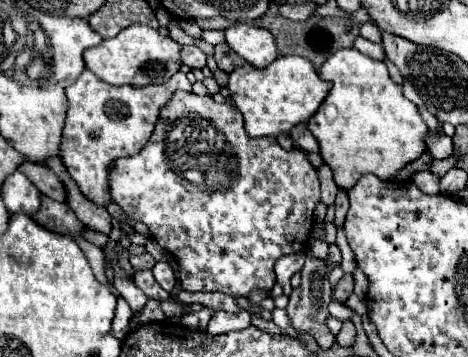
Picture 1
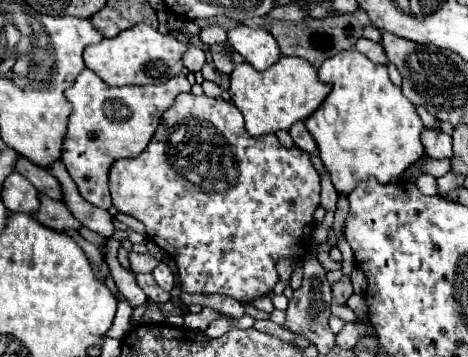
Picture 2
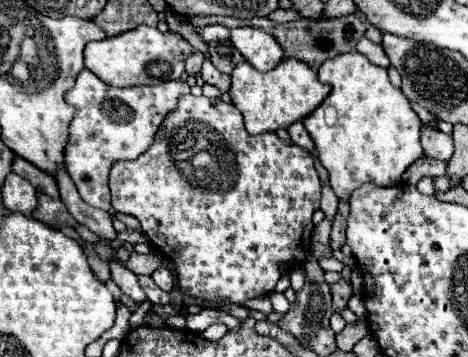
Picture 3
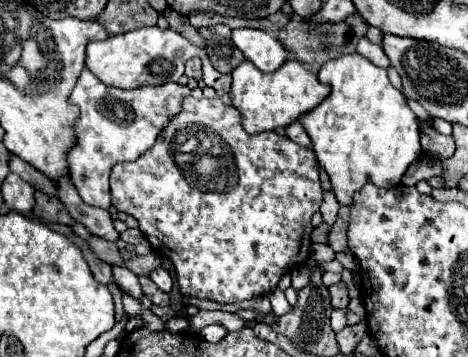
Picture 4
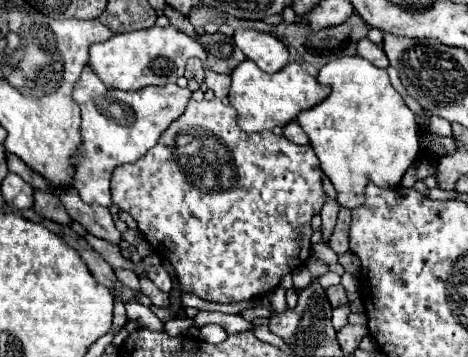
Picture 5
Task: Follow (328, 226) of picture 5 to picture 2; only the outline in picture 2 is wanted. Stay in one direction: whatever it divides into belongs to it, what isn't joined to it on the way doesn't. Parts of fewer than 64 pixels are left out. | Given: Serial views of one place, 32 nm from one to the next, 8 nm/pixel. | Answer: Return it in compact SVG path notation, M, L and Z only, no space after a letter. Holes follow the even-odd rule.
M326 170L322 176L320 176L320 182L322 182L322 206L326 210L336 210L336 198L338 198L338 192L330 180L330 172Z

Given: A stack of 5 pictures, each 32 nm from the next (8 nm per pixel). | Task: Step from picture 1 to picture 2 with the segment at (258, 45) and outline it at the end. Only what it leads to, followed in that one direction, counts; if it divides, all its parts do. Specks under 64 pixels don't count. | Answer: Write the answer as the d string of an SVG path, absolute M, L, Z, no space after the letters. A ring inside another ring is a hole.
M240 24L228 30L228 42L256 70L266 70L280 58L276 40L264 28L250 28L246 24Z

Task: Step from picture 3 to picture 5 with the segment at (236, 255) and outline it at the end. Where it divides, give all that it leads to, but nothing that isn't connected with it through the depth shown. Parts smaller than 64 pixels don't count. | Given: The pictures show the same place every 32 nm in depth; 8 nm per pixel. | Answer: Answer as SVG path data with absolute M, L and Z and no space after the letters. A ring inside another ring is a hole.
M190 98L186 104L186 110L180 118L176 118L160 136L158 144L150 148L140 160L134 164L122 164L112 172L112 204L116 204L120 210L128 212L136 222L138 230L144 234L144 238L150 242L152 250L168 258L176 270L176 278L180 282L182 292L194 294L202 300L212 300L220 304L230 304L230 302L240 302L240 300L252 300L264 294L270 294L282 276L290 274L294 268L302 266L310 258L310 220L314 214L320 212L322 204L326 200L326 194L322 190L322 170L320 162L312 150L312 146L296 146L284 136L278 136L270 130L256 132L256 134L246 134L238 126L238 114L230 104L224 104L220 98L214 100L194 100Z

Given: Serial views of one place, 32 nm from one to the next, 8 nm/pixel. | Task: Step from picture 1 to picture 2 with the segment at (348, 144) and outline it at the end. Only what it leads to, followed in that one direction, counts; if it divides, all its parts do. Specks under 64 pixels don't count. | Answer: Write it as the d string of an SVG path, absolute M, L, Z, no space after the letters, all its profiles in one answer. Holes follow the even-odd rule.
M356 50L338 52L324 60L318 76L322 82L330 82L332 90L304 124L316 138L318 154L332 174L336 190L348 194L368 176L376 176L382 184L396 182L424 154L420 138L424 124L414 104L404 98L400 86L392 84L384 64L374 64Z

